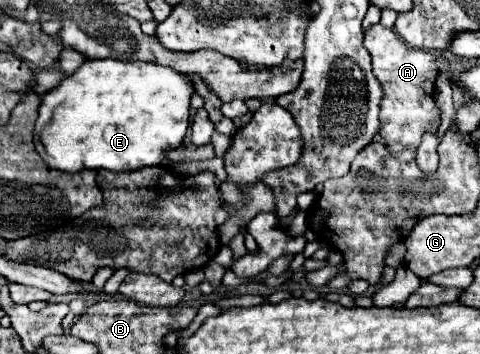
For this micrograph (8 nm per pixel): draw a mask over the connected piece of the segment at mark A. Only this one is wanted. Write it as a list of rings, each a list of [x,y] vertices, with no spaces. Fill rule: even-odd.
[[[381,24],[365,30],[365,48],[373,60],[373,74],[383,88],[379,134],[399,160],[411,162],[421,144],[423,132],[437,132],[441,124],[439,106],[435,102],[435,78],[439,74],[435,58],[425,50],[407,46],[393,28],[385,28]]]

